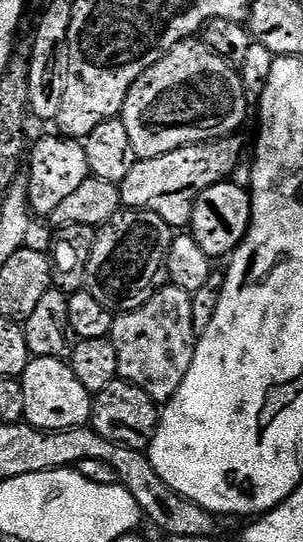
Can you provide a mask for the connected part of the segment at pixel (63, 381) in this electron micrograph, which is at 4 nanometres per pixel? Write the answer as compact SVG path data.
M34 357L27 364L21 378L23 384L23 413L26 424L44 431L77 429L86 426L91 420L92 394L88 393L81 379L66 360Z

